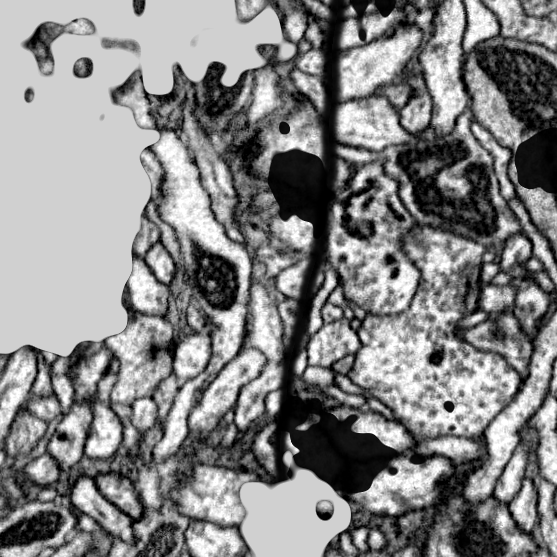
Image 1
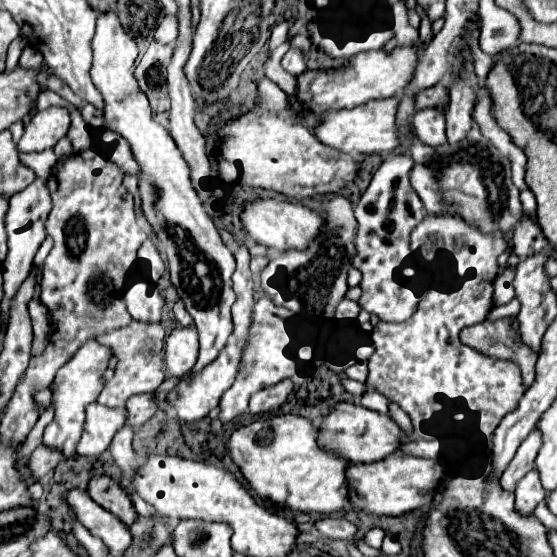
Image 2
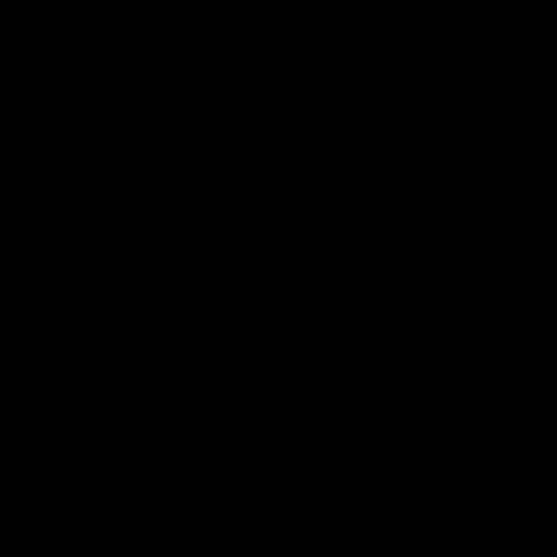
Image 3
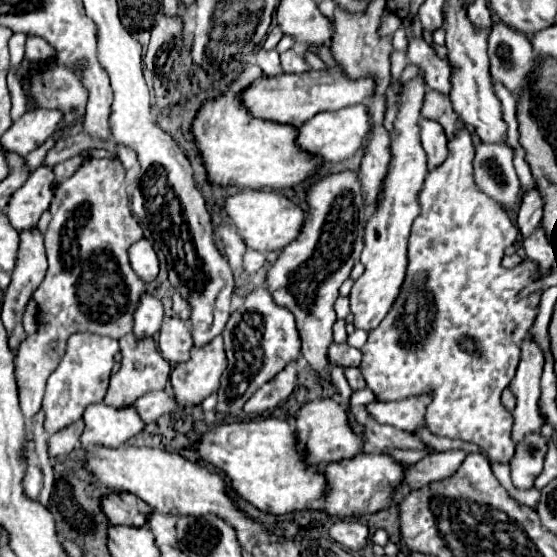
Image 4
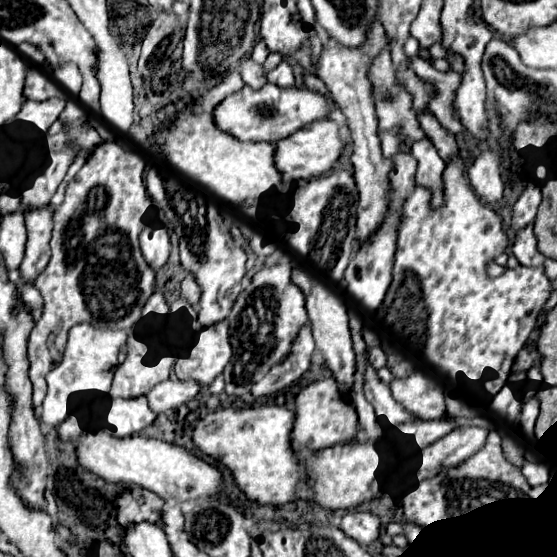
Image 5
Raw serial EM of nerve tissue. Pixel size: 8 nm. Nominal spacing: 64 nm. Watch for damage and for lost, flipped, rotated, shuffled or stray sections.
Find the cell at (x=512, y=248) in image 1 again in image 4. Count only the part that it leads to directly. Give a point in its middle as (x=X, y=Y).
(x=531, y=213)

